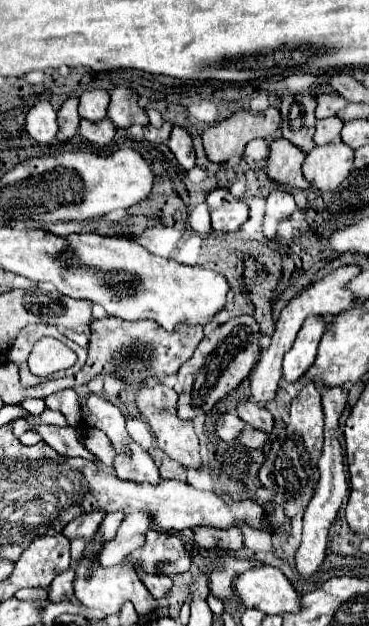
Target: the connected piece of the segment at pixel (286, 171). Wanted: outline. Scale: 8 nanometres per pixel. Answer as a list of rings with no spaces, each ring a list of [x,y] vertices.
[[[285,138],[273,140],[265,174],[269,176],[269,180],[277,184],[287,184],[299,190],[307,190],[309,186],[301,174],[303,158],[305,158],[303,150],[299,150],[297,146],[291,146],[291,142],[287,142]]]

